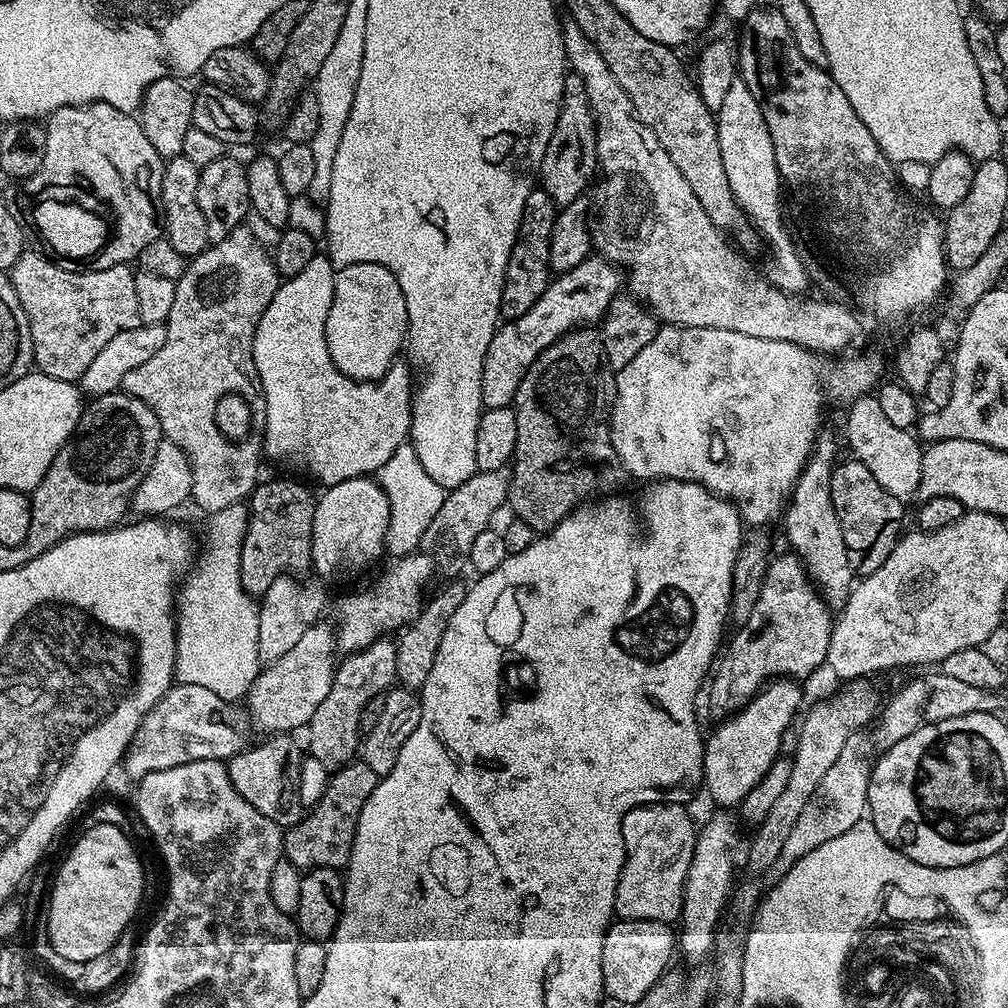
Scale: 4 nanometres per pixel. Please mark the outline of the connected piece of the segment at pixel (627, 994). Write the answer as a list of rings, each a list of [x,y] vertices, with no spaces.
[[[617,919],[609,927],[602,946],[602,978],[607,999],[635,1006],[654,985],[661,983],[664,971],[677,951],[678,940],[663,920]]]

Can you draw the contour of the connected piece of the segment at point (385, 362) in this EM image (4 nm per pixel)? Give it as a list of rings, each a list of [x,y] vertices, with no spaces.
[[[352,263],[335,273],[334,298],[327,314],[326,330],[327,346],[331,360],[338,366],[340,372],[352,380],[361,383],[375,383],[383,379],[392,363],[397,359],[399,348],[403,347],[408,330],[408,311],[402,288],[388,267],[377,263]]]

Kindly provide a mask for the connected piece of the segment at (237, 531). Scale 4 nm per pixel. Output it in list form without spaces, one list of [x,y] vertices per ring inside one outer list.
[[[243,503],[226,506],[226,510],[211,513],[208,545],[205,546],[196,569],[183,577],[184,585],[182,580],[178,588],[178,599],[174,604],[175,679],[181,684],[214,690],[218,698],[229,702],[236,702],[239,696],[241,699],[247,695],[262,667],[258,654],[260,610],[257,601],[244,588],[240,577],[240,555],[248,529],[248,514],[249,509]]]

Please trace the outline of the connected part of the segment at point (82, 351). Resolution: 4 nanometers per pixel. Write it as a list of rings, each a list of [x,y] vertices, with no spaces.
[[[35,250],[25,251],[18,262],[14,262],[10,279],[14,294],[18,294],[18,302],[28,319],[32,335],[32,359],[39,371],[45,372],[50,378],[79,381],[86,366],[94,362],[94,358],[102,351],[102,346],[106,346],[114,334],[122,334],[122,330],[127,328],[140,327],[136,272],[130,269],[128,264],[119,264],[101,272],[71,272],[62,270],[62,266]]]

